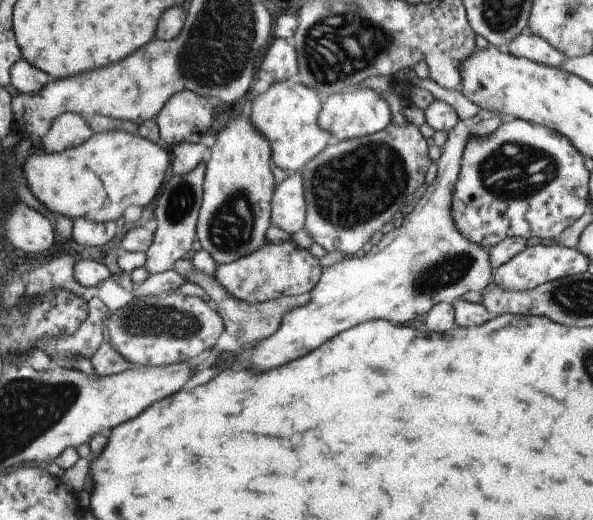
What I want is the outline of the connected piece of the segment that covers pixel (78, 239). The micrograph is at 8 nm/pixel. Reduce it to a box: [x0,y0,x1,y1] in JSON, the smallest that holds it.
[70,218,118,245]

